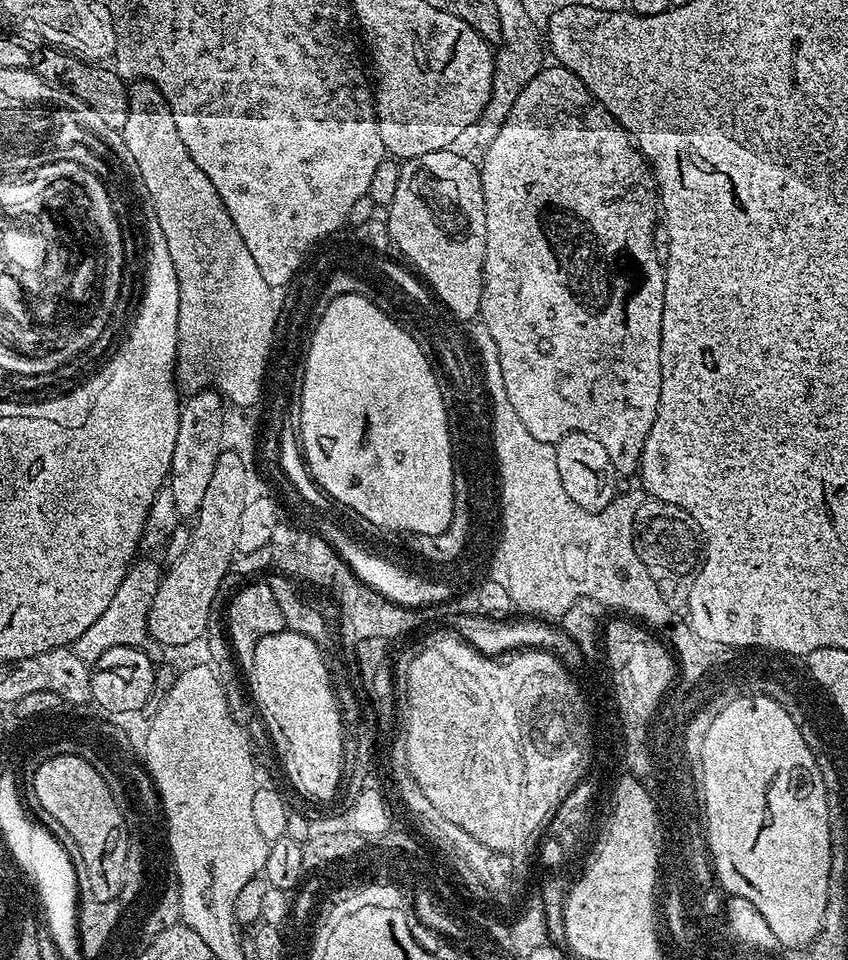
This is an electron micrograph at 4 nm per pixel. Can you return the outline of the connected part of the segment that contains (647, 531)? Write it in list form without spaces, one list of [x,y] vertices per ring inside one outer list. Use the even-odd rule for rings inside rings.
[[[649,499],[640,505],[632,526],[632,541],[642,566],[646,566],[650,578],[654,578],[654,586],[658,586],[658,594],[662,594],[666,606],[673,613],[683,613],[702,563],[702,537],[694,518],[678,506]]]

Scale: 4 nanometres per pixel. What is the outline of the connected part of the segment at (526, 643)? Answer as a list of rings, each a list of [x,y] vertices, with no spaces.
[[[475,613],[450,614],[446,618],[449,628],[461,640],[466,641],[472,648],[478,649],[488,656],[500,655],[504,652],[527,650],[529,648],[539,648],[540,651],[551,652],[552,655],[563,662],[564,667],[569,671],[580,674],[588,658],[581,652],[581,648],[563,630],[534,618],[520,618],[512,623],[512,620],[494,620],[484,616],[477,616]]]

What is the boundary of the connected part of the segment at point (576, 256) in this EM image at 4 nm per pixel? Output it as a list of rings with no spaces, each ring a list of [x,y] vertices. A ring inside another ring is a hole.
[[[545,66],[541,68],[537,76],[530,78],[530,82],[526,82],[522,94],[518,94],[518,98],[514,98],[514,106],[510,106],[510,114],[506,118],[506,122],[502,122],[498,134],[483,151],[484,161],[481,159],[478,167],[480,169],[480,181],[482,182],[484,213],[486,214],[486,242],[484,243],[484,289],[482,290],[478,316],[479,319],[484,319],[483,331],[488,332],[490,338],[494,338],[494,346],[498,350],[498,362],[502,366],[502,382],[506,386],[506,398],[510,402],[510,406],[514,406],[514,414],[518,414],[518,418],[522,418],[522,426],[526,426],[526,430],[530,430],[530,434],[534,434],[534,438],[538,438],[538,442],[546,442],[554,446],[563,436],[571,432],[590,434],[590,438],[598,438],[598,442],[602,442],[606,454],[610,454],[610,462],[621,477],[628,476],[631,472],[633,475],[638,468],[640,452],[644,449],[644,443],[650,434],[650,426],[658,414],[658,398],[662,390],[660,343],[662,342],[662,310],[664,309],[664,266],[661,257],[656,257],[656,240],[652,237],[655,232],[658,232],[658,189],[654,173],[644,155],[636,147],[632,137],[609,114],[606,106],[602,106],[594,99],[588,92],[587,86],[569,68],[559,66]]]

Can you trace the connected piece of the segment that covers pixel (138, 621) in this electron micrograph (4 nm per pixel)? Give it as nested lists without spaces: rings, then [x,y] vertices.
[[[157,559],[139,560],[129,565],[128,572],[119,583],[118,590],[114,592],[110,605],[106,606],[101,617],[72,645],[73,651],[84,664],[89,666],[95,664],[102,654],[113,649],[114,646],[145,647],[149,643],[148,614],[150,606],[153,605],[154,596],[158,592],[158,586],[161,585],[164,568]]]

